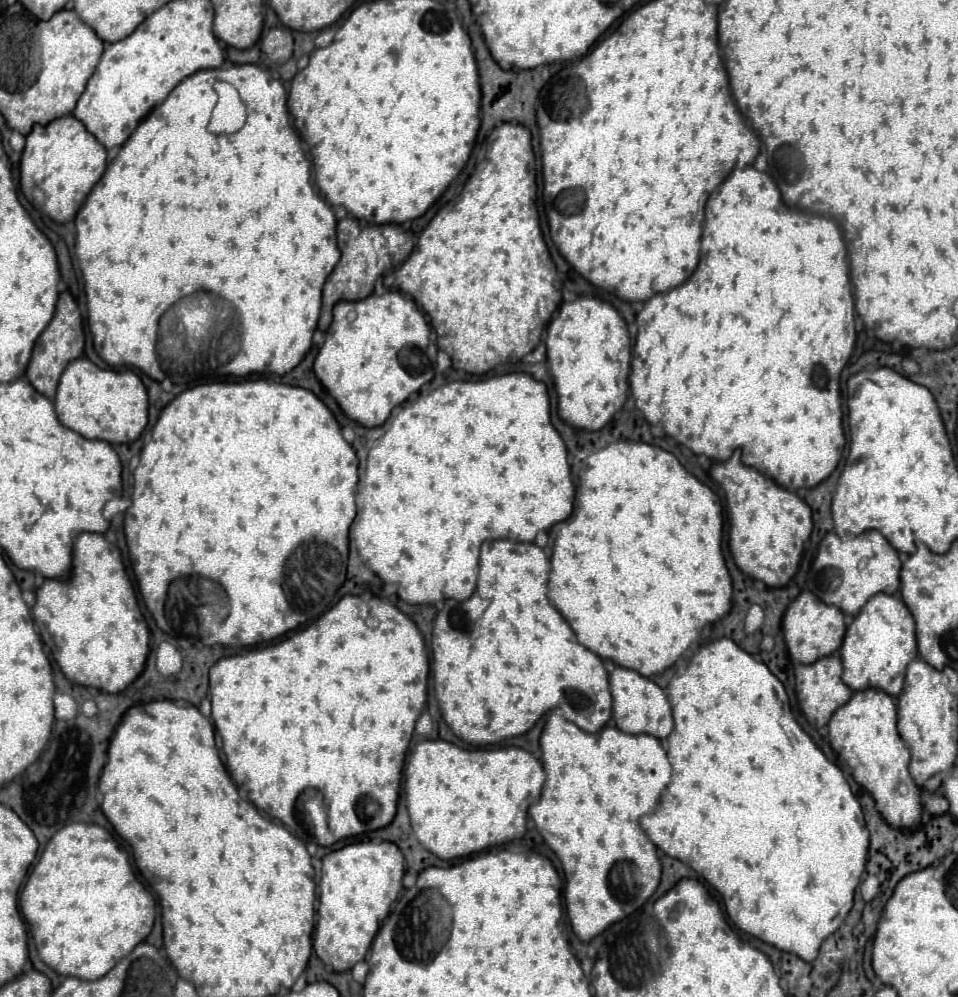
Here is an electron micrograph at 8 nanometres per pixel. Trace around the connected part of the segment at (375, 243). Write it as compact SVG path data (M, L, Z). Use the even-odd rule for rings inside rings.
M345 217L337 225L337 243L341 249L341 261L327 277L323 289L323 309L319 319L319 331L327 331L331 325L331 311L337 301L359 301L373 293L377 277L385 275L389 269L399 265L413 251L411 233L403 231L401 225L363 225L355 217Z

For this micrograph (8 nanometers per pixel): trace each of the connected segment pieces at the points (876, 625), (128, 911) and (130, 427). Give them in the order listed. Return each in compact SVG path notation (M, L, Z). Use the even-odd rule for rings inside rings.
M873 595L847 627L839 655L843 661L843 681L853 691L881 689L897 697L905 683L905 669L917 657L913 615L897 595Z
M69 823L51 837L27 877L19 905L31 925L31 935L41 959L59 975L71 975L87 981L109 973L119 959L145 941L155 921L155 899L135 877L127 849L111 837L107 829L95 823Z
M79 357L65 367L55 395L55 411L65 427L87 439L103 439L111 445L131 443L141 435L147 425L147 407L147 389L131 369L99 369L87 357Z

